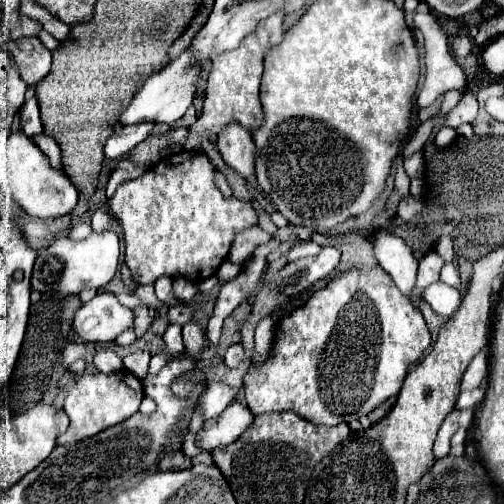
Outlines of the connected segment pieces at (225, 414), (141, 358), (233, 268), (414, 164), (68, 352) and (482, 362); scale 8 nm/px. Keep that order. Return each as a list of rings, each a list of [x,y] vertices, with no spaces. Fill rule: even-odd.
[[[233,400],[217,418],[207,420],[195,434],[195,444],[203,450],[215,450],[235,442],[253,422],[253,412],[239,400]]]
[[[133,352],[133,354],[123,358],[123,364],[131,374],[142,380],[147,374],[149,360],[151,360],[149,352]]]
[[[223,262],[223,264],[219,266],[219,270],[217,270],[217,276],[219,276],[219,280],[227,282],[227,280],[235,278],[235,276],[237,276],[237,274],[241,272],[241,268],[243,268],[243,264],[233,264],[233,262]]]
[[[417,152],[409,158],[405,158],[405,172],[410,179],[424,178],[425,163],[422,152]]]
[[[75,342],[67,344],[65,350],[63,350],[63,368],[69,370],[69,364],[73,364],[75,360],[79,360],[83,356],[85,356],[85,346],[83,344],[75,344]]]
[[[481,350],[471,364],[467,366],[463,380],[461,380],[461,390],[473,390],[479,388],[487,380],[487,350]]]

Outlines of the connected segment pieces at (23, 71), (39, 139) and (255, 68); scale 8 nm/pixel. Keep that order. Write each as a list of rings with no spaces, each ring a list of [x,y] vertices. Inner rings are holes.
[[[21,38],[9,44],[9,52],[19,68],[19,74],[27,86],[41,82],[51,70],[51,52],[39,38]]]
[[[41,134],[41,136],[33,136],[31,140],[49,156],[53,168],[61,168],[61,150],[59,150],[59,144],[53,138]]]
[[[277,12],[269,16],[267,20],[263,20],[257,26],[257,32],[247,36],[237,50],[217,54],[211,60],[211,72],[207,78],[203,112],[197,118],[197,122],[189,128],[187,142],[185,142],[187,150],[191,148],[199,150],[199,142],[203,140],[217,140],[219,132],[231,122],[245,126],[249,132],[255,132],[261,126],[263,106],[259,102],[259,82],[263,74],[263,58],[265,58],[265,52],[281,40],[283,40],[283,12]]]

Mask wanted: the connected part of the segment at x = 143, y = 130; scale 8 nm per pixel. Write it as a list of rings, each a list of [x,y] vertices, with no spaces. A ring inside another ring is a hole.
[[[137,122],[137,124],[117,130],[105,144],[105,156],[119,158],[121,154],[129,152],[137,142],[141,142],[141,140],[145,140],[145,136],[149,136],[153,126],[155,126],[155,122]]]

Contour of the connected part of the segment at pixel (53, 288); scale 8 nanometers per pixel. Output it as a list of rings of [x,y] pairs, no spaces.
[[[115,232],[91,234],[85,240],[71,240],[67,236],[57,238],[49,248],[39,250],[35,260],[31,288],[37,292],[61,292],[61,294],[79,294],[89,288],[103,288],[117,272],[119,264],[119,238]]]

